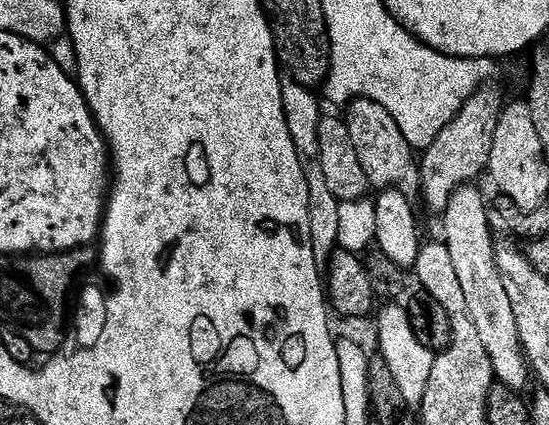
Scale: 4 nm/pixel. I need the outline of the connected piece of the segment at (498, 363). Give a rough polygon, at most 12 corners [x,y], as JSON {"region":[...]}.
{"region":[[459,187],[441,216],[469,315],[496,380],[529,364],[497,269],[489,203]]}

